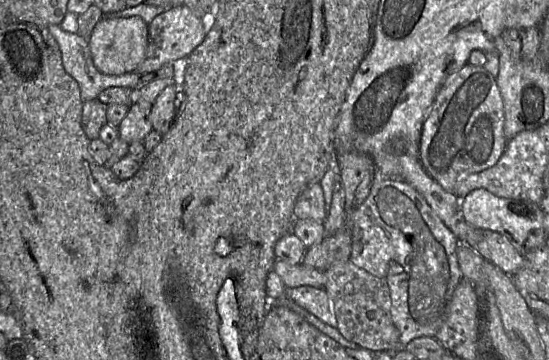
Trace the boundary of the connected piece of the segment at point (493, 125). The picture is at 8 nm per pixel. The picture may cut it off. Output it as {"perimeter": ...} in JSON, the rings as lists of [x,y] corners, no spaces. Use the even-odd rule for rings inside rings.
{"perimeter":[[[467,63],[440,86],[427,112],[419,141],[419,161],[449,193],[471,174],[497,163],[506,148],[503,101],[495,78],[484,67]]]}

